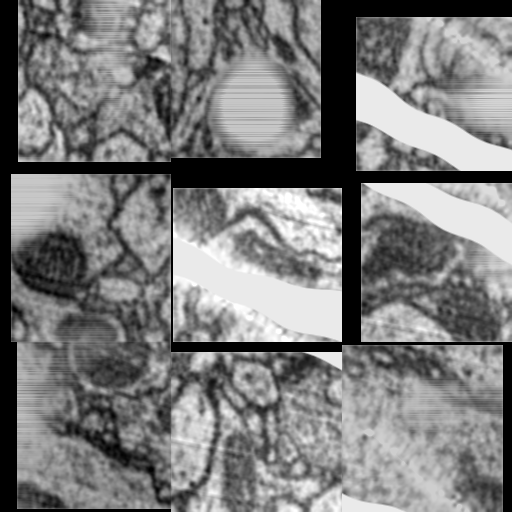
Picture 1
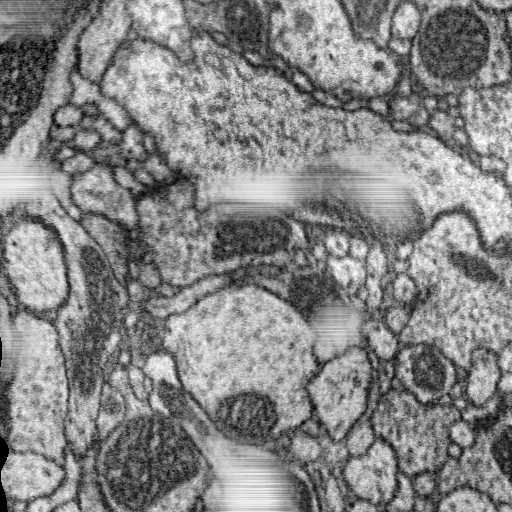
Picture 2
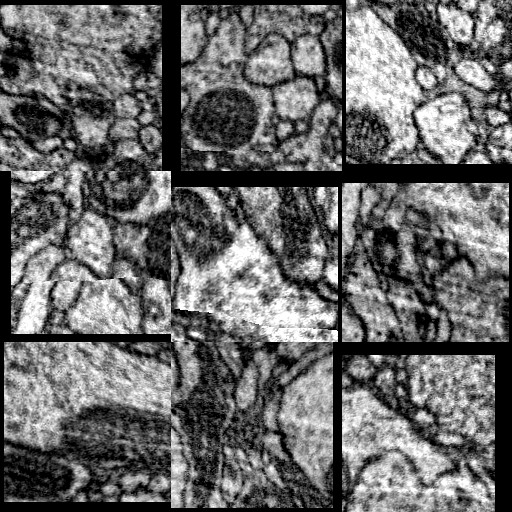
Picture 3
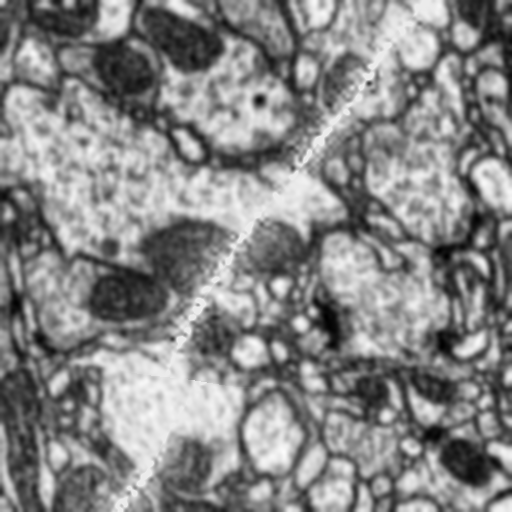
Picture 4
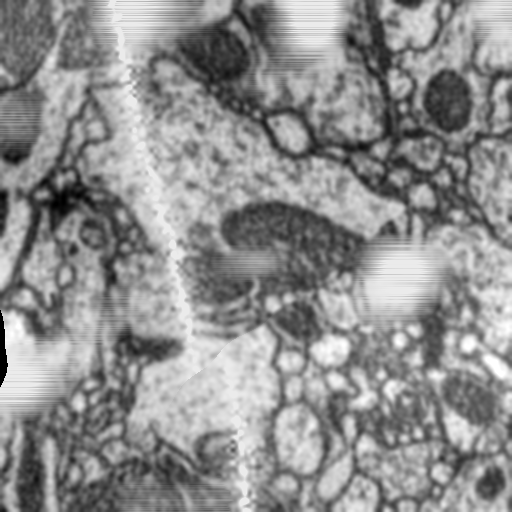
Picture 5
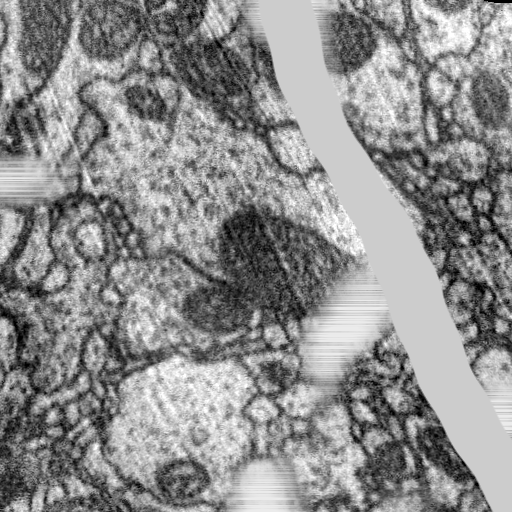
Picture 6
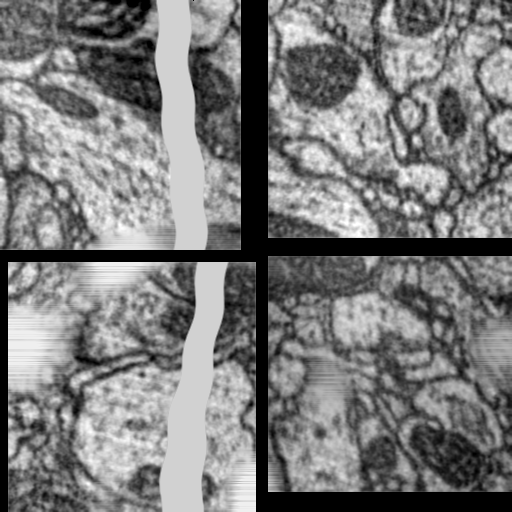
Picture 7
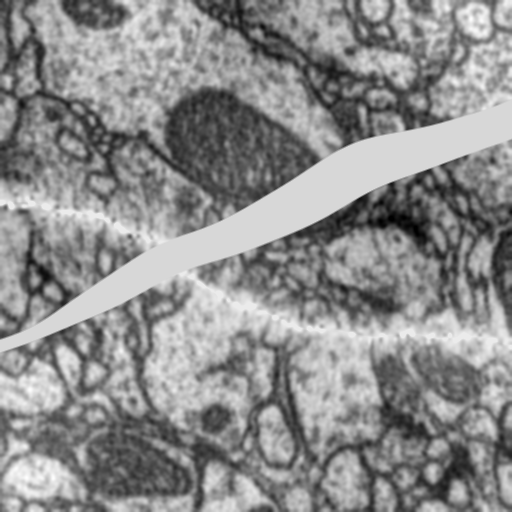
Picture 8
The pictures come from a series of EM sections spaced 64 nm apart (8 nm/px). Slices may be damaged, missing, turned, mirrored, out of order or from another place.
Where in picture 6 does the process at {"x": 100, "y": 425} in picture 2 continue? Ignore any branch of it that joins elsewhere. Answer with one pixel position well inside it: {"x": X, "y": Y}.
{"x": 55, "y": 493}

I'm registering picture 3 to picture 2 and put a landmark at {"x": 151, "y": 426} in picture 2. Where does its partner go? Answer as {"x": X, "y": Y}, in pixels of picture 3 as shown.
{"x": 266, "y": 497}

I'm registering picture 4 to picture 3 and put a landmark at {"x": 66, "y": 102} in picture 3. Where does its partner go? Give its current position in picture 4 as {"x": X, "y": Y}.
{"x": 412, "y": 381}

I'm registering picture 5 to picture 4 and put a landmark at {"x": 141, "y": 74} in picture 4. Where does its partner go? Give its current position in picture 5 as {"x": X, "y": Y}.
{"x": 238, "y": 61}

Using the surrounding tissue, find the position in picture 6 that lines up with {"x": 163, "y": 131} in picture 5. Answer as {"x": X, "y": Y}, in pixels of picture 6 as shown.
{"x": 174, "y": 150}

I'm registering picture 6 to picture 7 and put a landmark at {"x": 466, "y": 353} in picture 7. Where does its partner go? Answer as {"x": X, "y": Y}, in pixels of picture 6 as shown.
{"x": 510, "y": 320}

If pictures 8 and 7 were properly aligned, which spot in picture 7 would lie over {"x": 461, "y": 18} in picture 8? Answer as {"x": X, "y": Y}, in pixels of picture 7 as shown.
{"x": 490, "y": 130}

